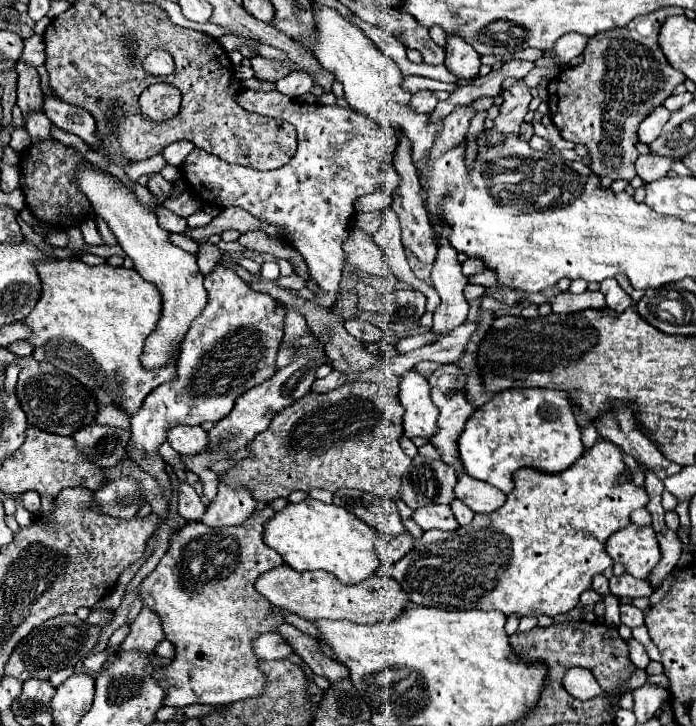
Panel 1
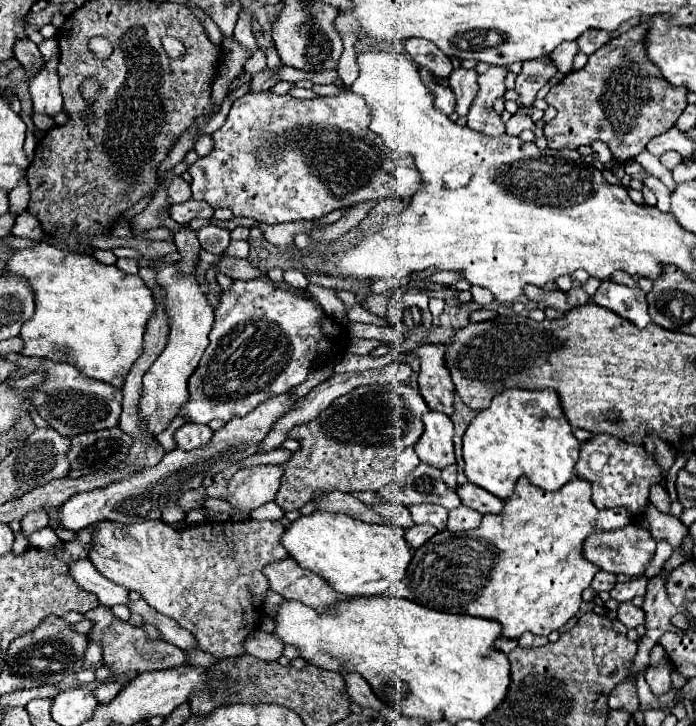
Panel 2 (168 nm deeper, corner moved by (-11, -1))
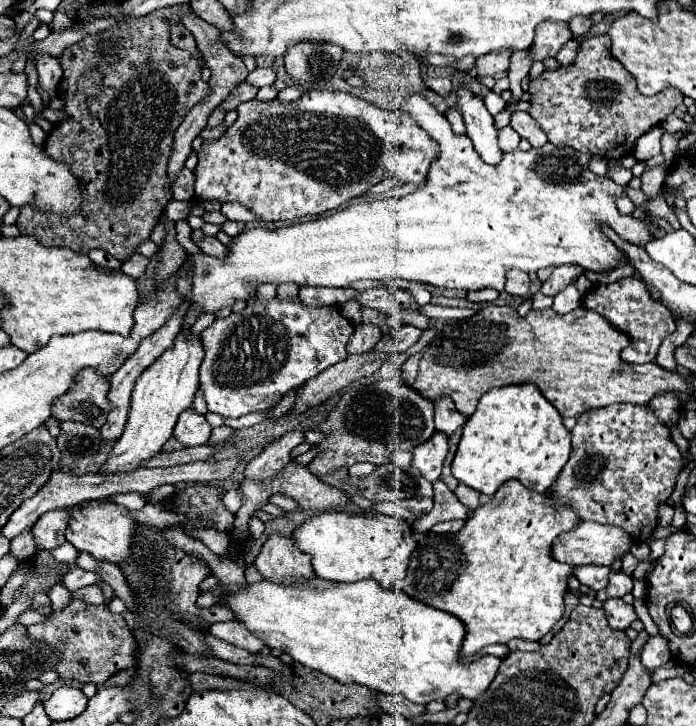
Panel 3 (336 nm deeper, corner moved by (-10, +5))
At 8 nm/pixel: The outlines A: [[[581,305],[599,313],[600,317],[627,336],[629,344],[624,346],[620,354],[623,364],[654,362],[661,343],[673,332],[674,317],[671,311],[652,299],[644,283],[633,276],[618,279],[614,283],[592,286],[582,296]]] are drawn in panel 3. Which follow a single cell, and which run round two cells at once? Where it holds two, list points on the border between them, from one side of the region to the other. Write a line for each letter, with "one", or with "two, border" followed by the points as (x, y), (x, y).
A: one

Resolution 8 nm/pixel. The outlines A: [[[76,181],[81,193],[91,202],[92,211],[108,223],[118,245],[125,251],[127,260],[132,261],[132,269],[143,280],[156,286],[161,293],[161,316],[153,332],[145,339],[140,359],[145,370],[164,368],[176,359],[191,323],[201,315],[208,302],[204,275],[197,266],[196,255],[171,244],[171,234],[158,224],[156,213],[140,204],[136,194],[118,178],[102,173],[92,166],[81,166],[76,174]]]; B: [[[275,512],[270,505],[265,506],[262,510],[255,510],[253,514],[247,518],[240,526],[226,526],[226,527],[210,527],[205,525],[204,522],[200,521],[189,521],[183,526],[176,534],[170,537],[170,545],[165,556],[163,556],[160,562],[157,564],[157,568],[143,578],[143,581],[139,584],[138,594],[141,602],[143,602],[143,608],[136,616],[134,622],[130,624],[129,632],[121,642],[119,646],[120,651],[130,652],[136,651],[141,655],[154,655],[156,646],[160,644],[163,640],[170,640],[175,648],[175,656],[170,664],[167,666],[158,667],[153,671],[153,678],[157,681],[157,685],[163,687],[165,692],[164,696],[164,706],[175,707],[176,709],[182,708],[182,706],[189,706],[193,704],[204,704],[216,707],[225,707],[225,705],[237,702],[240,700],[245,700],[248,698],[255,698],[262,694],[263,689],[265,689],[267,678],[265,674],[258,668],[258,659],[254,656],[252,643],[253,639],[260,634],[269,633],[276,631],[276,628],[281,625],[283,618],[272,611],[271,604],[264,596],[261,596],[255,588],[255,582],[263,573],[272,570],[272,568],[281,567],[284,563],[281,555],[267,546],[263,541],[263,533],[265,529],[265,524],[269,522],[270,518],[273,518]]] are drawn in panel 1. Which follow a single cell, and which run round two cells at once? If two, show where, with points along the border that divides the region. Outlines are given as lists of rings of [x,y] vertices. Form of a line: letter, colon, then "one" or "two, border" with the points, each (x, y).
A: one
B: two, border (143, 605), (148, 607), (157, 616), (166, 638)

